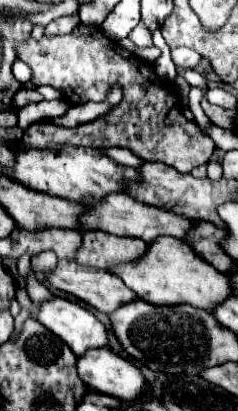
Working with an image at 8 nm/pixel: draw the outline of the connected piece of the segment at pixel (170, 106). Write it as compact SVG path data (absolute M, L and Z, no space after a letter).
M81 23L73 29L73 33L65 35L65 37L43 37L41 41L29 39L27 43L23 43L19 47L19 57L21 57L21 61L25 61L31 67L35 85L53 85L67 95L75 91L75 103L87 103L87 101L103 99L103 95L109 91L111 83L121 83L125 87L125 97L107 115L100 116L99 119L89 121L85 125L73 127L73 129L56 126L49 121L34 123L23 133L23 139L17 149L51 149L55 145L75 145L75 147L83 145L83 147L105 147L105 149L127 147L129 151L133 151L135 155L139 155L145 161L161 161L181 173L189 173L193 167L207 163L215 149L213 139L203 135L201 129L197 127L197 123L189 123L183 117L183 109L173 91L159 91L159 77L155 75L155 71L151 71L151 67L145 65L145 69L143 69L139 63L140 60L135 55L121 49L117 43L107 39L102 32L100 27Z

